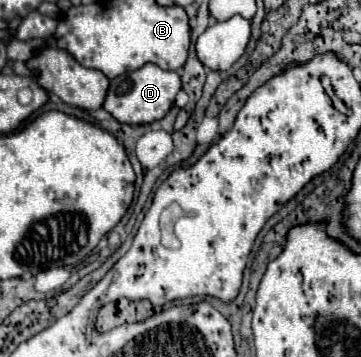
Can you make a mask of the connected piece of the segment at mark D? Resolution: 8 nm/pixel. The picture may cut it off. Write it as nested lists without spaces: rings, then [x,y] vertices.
[[[147,63],[141,69],[119,75],[111,81],[111,87],[109,87],[107,99],[103,103],[103,109],[107,109],[121,123],[129,123],[129,125],[153,123],[153,121],[163,119],[169,113],[179,89],[181,89],[179,73],[165,71],[159,65]]]

